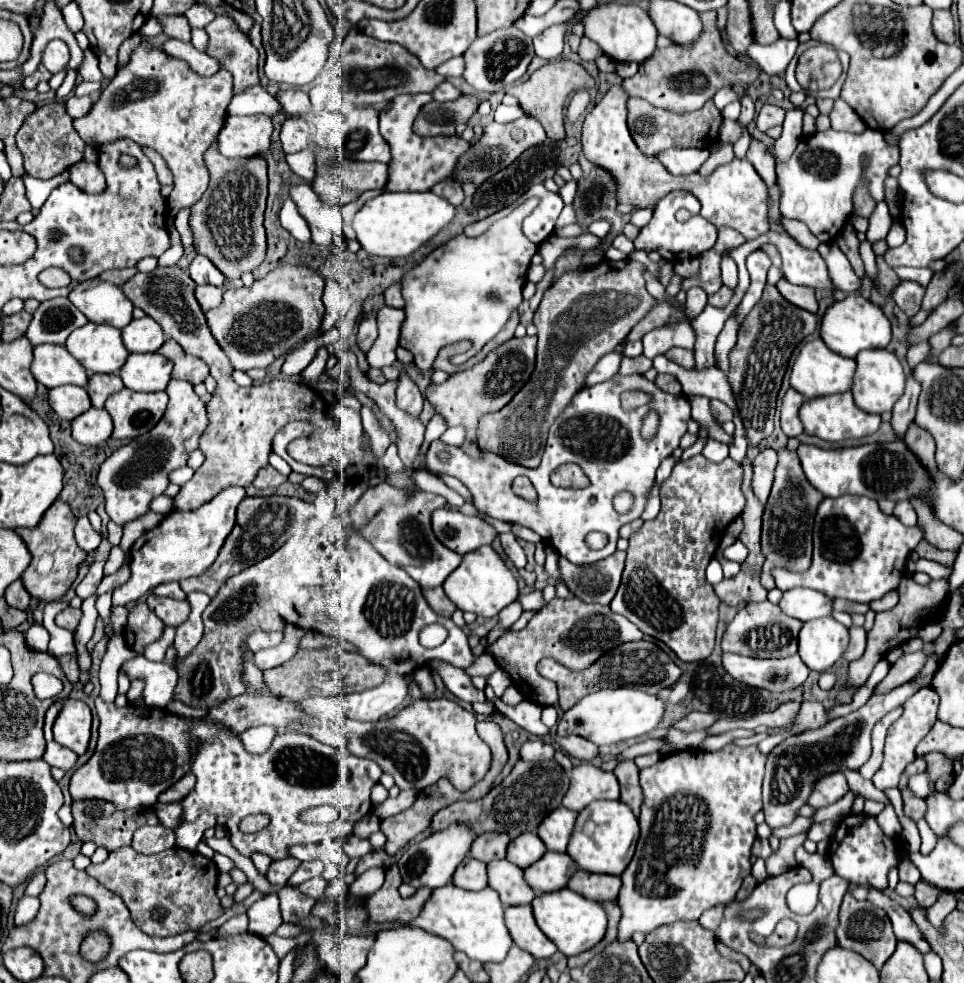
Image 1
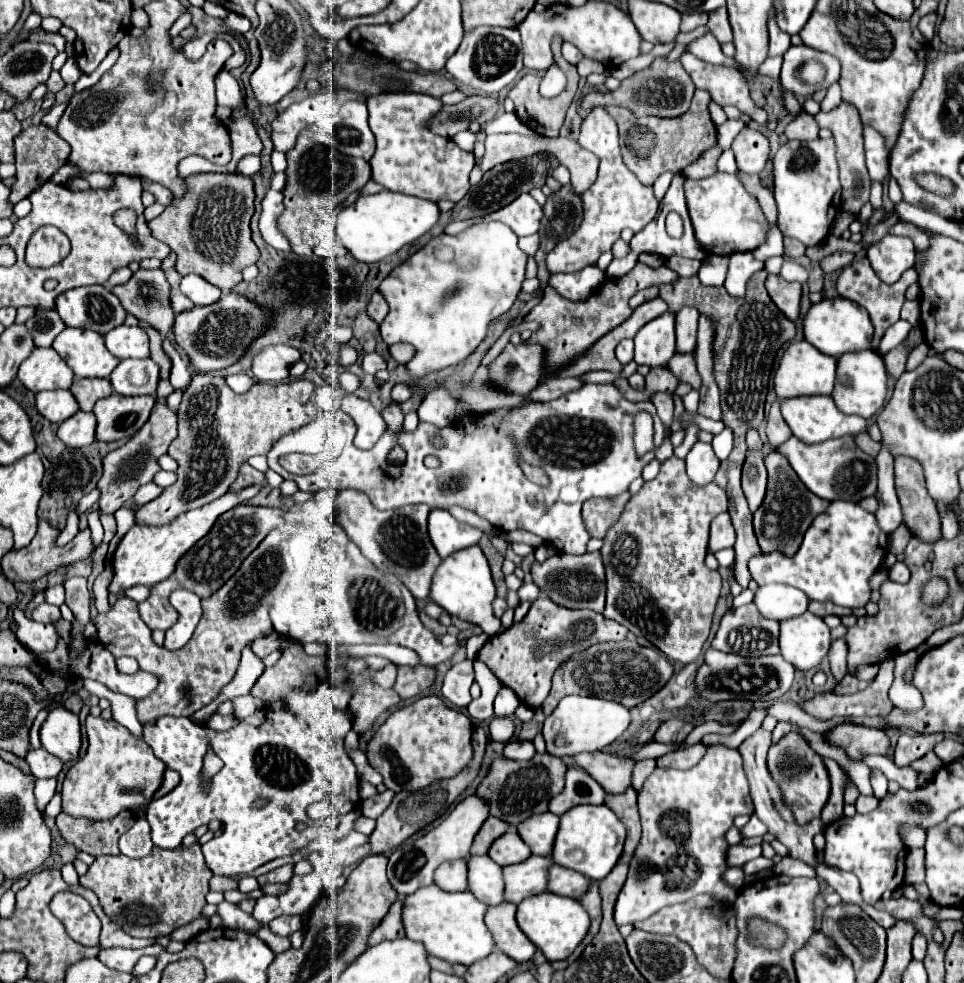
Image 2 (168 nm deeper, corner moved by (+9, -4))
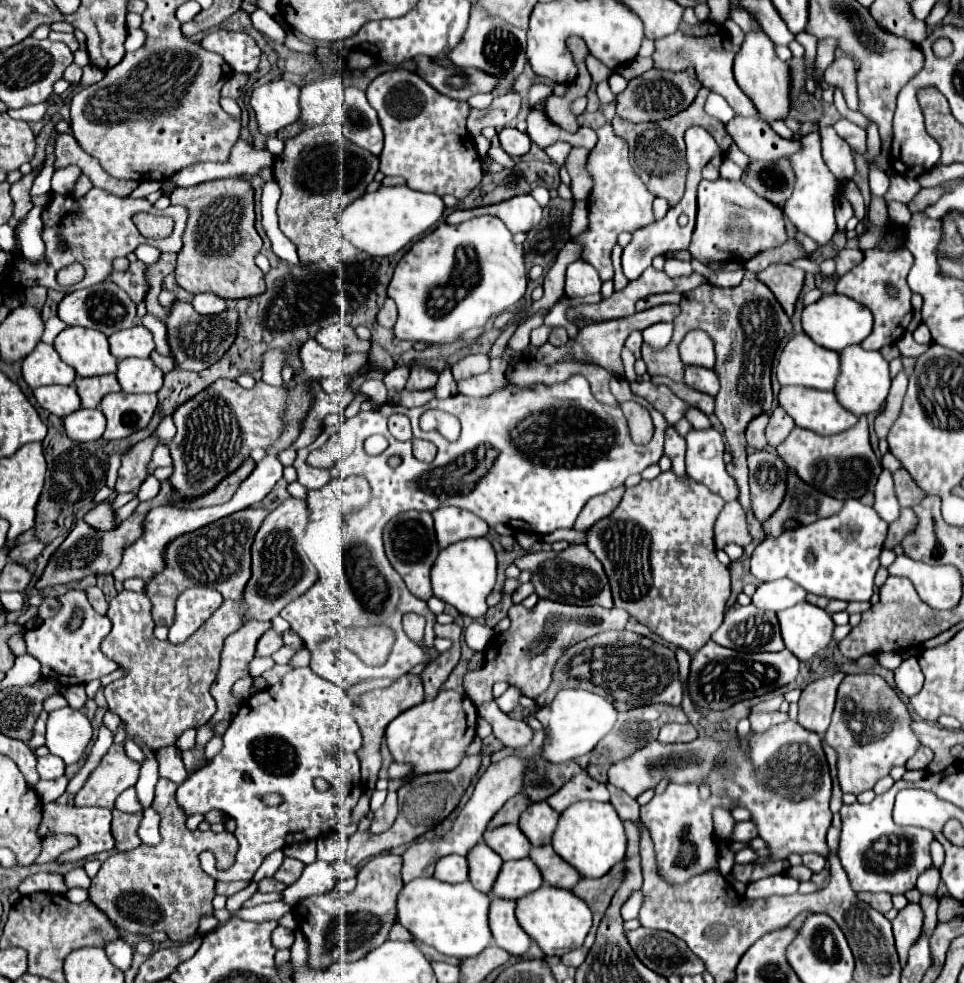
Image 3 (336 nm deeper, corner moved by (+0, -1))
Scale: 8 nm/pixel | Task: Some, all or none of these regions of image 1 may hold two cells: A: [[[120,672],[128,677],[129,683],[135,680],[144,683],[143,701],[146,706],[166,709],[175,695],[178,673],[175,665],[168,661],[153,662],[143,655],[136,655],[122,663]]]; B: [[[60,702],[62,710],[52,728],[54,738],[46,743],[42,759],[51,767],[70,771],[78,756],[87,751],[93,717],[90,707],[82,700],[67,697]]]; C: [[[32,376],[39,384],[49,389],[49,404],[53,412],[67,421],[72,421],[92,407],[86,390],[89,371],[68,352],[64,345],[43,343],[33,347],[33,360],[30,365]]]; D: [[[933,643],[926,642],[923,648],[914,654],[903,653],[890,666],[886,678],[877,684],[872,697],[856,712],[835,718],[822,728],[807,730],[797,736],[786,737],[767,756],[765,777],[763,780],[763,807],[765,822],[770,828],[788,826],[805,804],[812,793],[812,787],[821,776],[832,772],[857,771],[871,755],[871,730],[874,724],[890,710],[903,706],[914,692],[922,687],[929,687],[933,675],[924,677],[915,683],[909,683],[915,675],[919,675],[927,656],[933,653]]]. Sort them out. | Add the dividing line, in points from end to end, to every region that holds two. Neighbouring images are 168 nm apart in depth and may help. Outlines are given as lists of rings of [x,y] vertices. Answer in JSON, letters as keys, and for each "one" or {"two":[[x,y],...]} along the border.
{"A":"one","B":{"two":[[53,740],[68,747],[77,756]]},"C":{"two":[[84,387],[62,384],[49,389]]},"D":{"two":[[908,683],[904,682],[883,694],[873,695]]}}

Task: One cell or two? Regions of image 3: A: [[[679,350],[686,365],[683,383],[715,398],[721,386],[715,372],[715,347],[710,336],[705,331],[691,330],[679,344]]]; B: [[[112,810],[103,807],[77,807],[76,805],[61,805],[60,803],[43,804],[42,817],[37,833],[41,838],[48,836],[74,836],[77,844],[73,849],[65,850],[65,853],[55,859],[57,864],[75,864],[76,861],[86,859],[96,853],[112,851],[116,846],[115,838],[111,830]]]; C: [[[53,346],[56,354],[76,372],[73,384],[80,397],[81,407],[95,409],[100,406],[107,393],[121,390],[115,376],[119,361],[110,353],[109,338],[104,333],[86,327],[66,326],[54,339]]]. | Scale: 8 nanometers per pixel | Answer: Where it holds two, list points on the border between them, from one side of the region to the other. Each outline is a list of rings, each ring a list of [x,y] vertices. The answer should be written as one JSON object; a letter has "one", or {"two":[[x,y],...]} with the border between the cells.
{"A":{"two":[[686,366],[693,365],[714,370]]},"B":"one","C":{"two":[[114,374],[106,373],[87,377],[77,376]]}}

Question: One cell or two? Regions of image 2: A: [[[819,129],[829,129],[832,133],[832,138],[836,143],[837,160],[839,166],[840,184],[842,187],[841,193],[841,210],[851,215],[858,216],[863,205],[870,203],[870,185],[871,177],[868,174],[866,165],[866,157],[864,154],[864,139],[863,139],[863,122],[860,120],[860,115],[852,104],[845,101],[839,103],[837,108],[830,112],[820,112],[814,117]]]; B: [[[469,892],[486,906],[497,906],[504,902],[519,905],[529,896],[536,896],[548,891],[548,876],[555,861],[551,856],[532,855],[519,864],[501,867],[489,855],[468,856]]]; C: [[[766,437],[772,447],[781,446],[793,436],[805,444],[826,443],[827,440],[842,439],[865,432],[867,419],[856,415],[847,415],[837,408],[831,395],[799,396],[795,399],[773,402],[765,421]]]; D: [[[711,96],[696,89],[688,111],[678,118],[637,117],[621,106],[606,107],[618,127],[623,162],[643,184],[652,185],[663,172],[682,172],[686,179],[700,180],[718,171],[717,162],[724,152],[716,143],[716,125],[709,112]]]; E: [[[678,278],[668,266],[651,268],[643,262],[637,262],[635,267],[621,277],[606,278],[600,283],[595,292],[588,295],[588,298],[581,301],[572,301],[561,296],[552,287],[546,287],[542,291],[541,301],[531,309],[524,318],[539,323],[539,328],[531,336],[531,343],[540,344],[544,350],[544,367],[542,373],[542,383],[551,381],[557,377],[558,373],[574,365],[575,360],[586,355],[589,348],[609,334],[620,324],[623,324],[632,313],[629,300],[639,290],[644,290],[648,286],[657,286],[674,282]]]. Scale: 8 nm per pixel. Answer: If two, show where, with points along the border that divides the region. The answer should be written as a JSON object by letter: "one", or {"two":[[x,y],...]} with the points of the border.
{"A":"one","B":{"two":[[503,867],[502,878],[506,901]]},"C":{"two":[[781,400],[780,413],[793,435]]},"D":{"two":[[715,142],[698,157],[680,171]]},"E":"one"}

